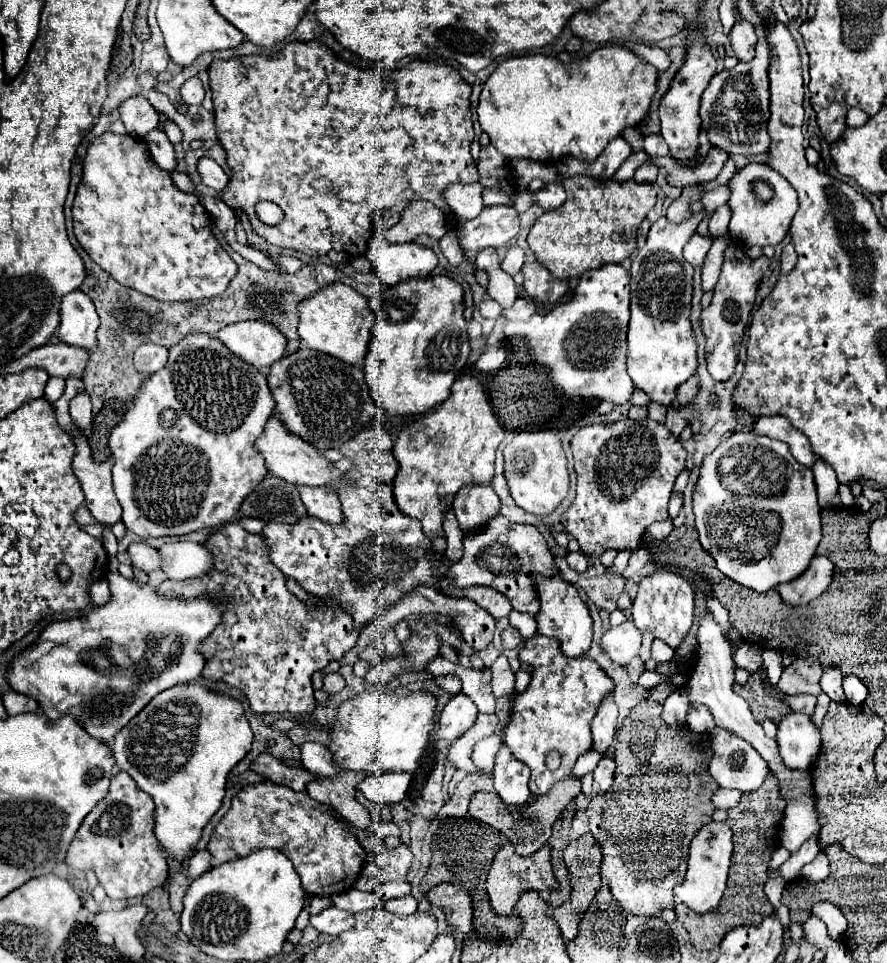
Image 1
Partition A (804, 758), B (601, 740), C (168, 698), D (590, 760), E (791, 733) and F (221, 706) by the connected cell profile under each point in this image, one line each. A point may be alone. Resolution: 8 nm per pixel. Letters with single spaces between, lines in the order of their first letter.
A E
B
C F
D

